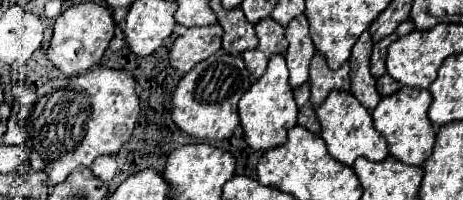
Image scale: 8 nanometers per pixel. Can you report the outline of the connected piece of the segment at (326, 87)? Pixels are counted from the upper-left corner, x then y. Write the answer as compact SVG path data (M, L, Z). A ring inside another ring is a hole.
M315 55L309 67L309 83L311 103L319 107L331 91L349 91L349 65L345 63L339 71L331 71L327 61L321 55Z

